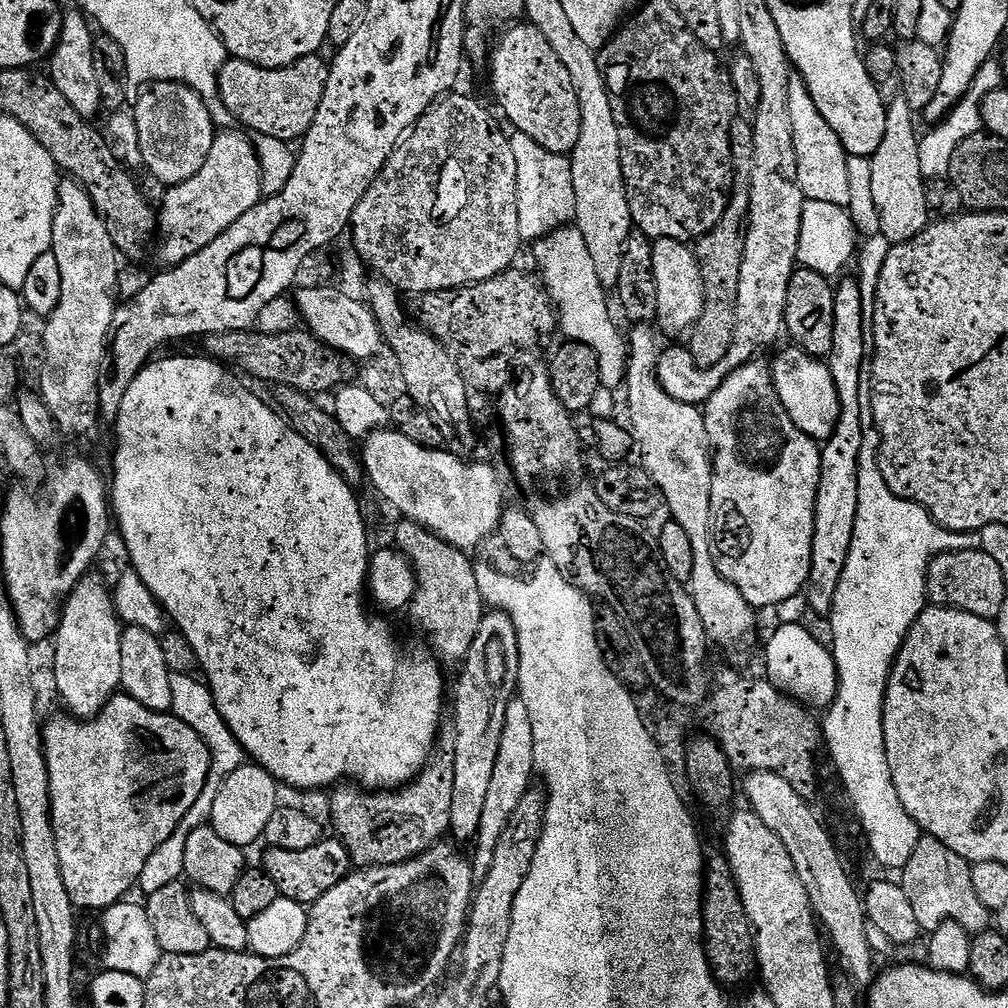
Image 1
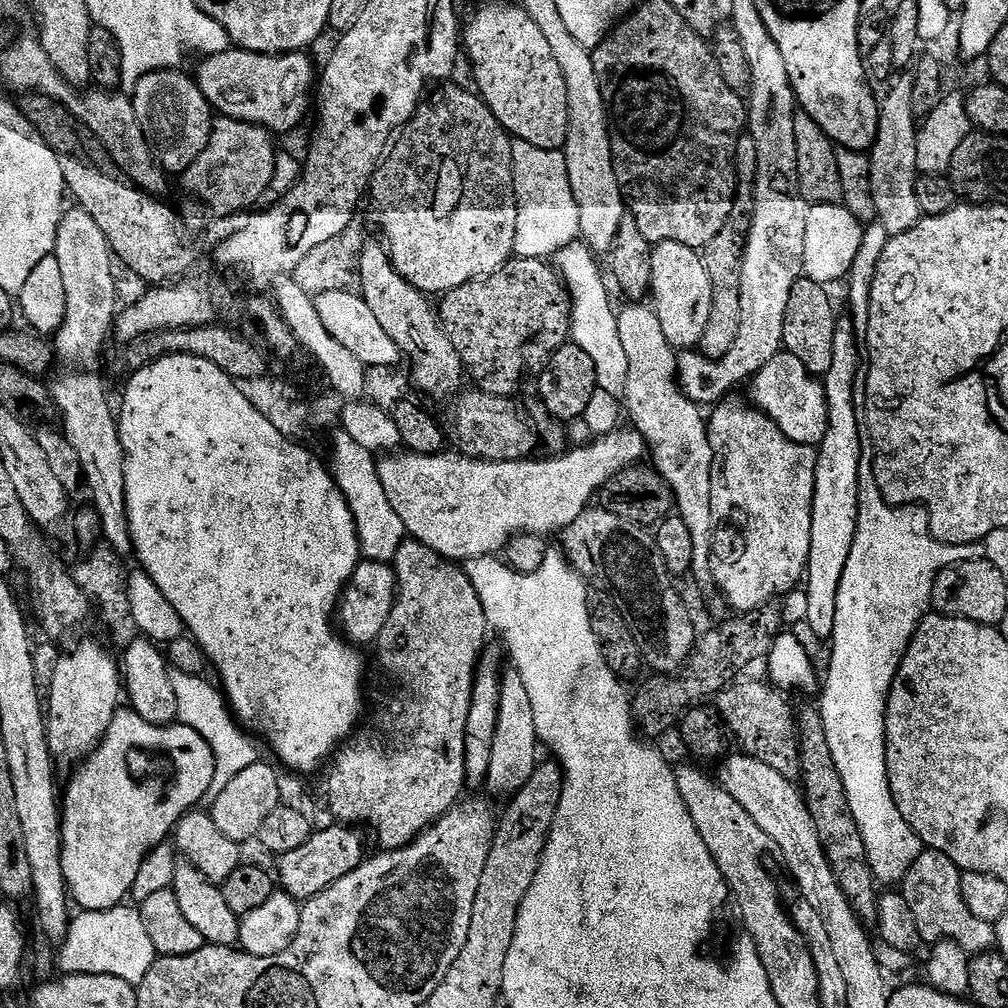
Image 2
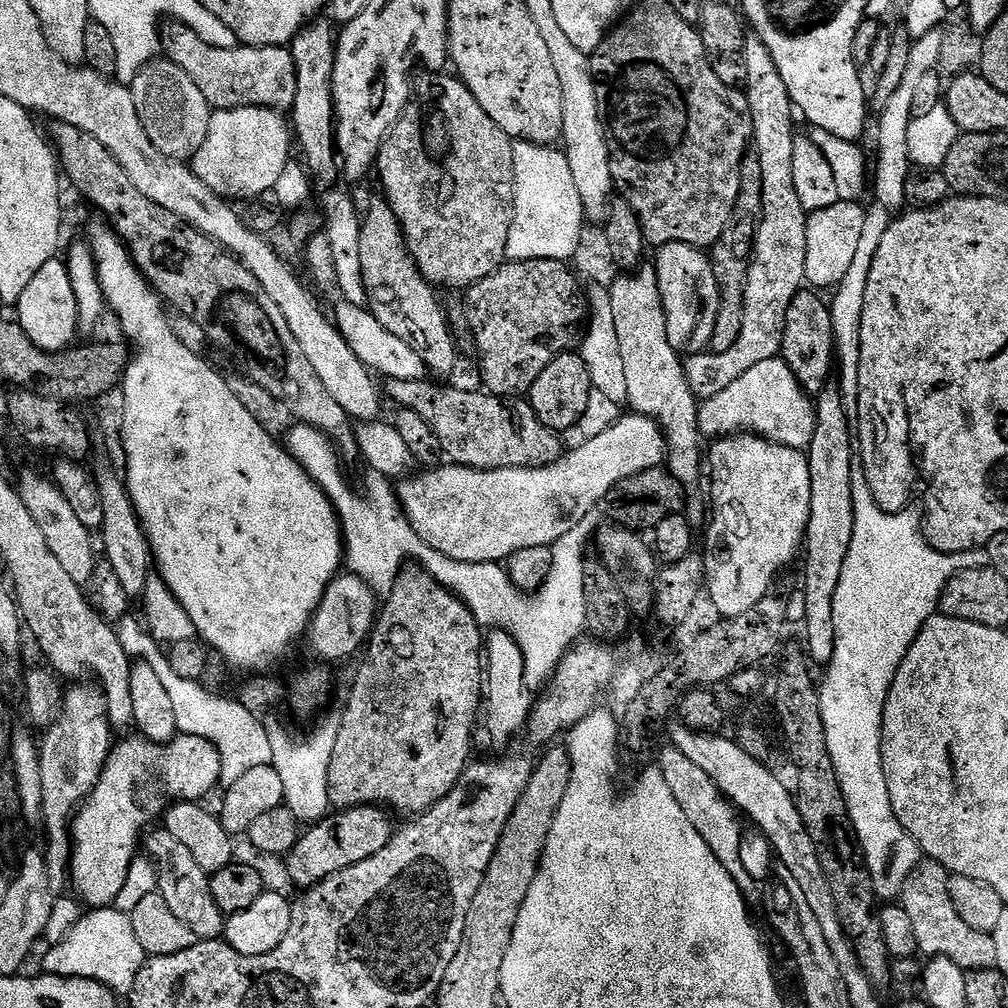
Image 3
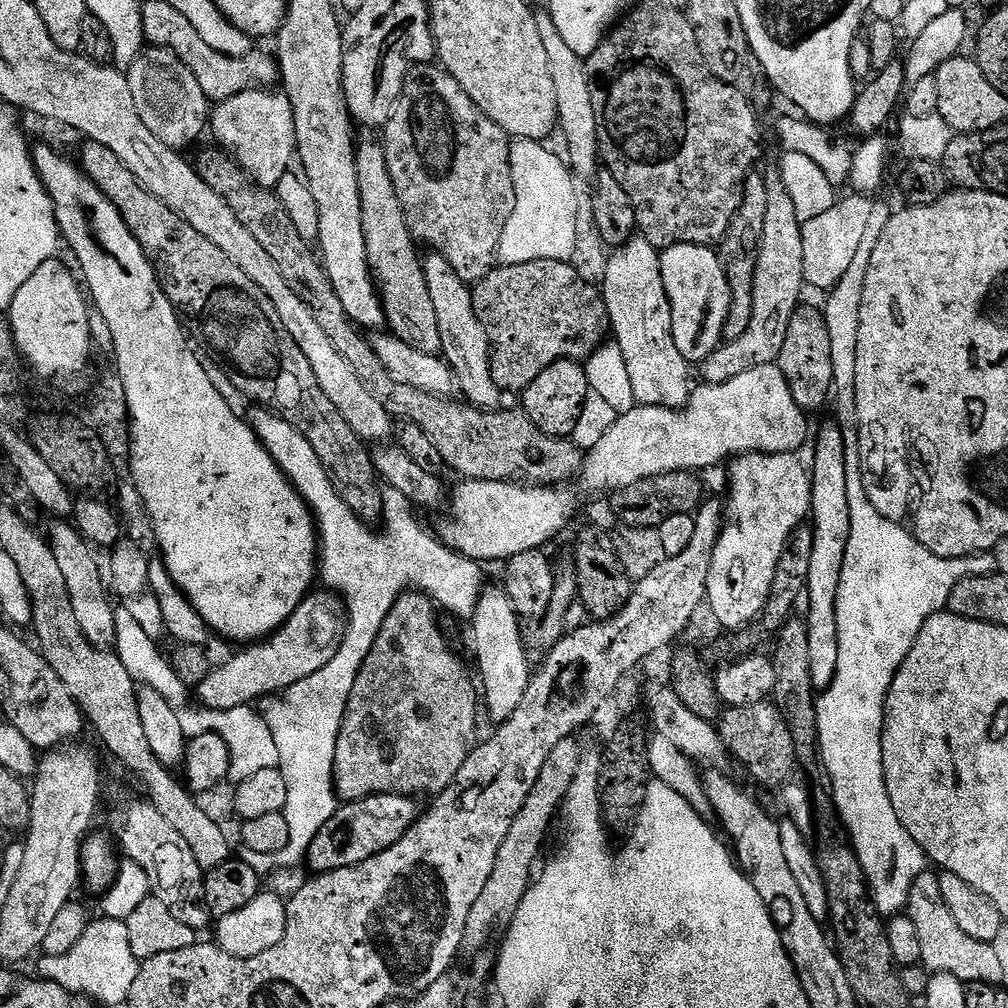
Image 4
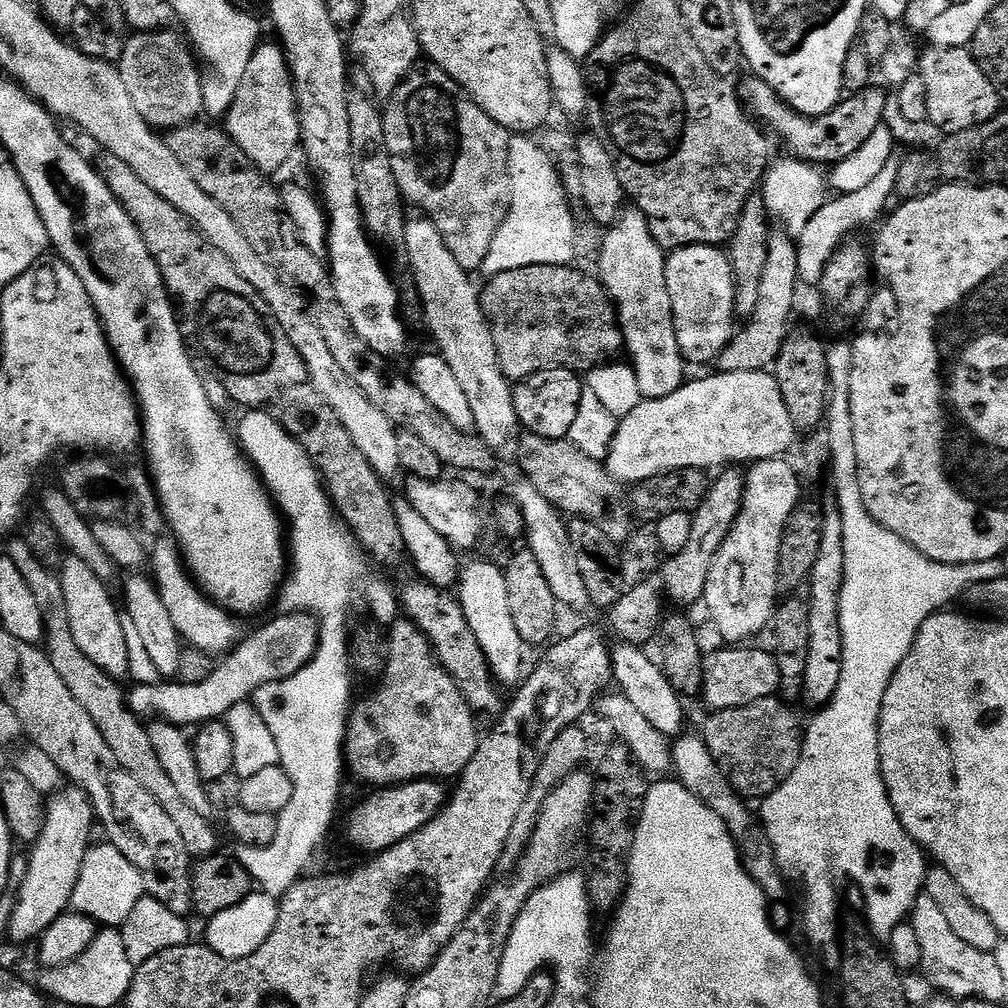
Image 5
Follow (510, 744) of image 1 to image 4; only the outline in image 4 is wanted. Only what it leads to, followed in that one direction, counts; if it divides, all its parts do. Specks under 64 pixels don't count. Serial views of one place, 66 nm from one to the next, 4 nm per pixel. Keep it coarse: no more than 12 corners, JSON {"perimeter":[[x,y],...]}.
{"perimeter":[[503,587],[470,620],[482,704],[510,719],[532,681],[522,621]]}

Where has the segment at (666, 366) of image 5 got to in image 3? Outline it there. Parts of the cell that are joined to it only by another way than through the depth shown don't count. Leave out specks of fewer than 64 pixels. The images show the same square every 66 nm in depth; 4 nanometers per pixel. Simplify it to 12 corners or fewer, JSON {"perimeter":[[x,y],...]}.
{"perimeter":[[655,267],[608,288],[627,407],[664,431],[666,468],[692,490],[698,398],[670,346]]}

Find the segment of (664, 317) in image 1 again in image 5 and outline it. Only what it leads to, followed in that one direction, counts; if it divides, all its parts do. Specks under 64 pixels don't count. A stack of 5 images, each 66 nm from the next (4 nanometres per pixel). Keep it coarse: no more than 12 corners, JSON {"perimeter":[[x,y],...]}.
{"perimeter":[[669,251],[680,353],[713,363],[738,331],[728,253]]}

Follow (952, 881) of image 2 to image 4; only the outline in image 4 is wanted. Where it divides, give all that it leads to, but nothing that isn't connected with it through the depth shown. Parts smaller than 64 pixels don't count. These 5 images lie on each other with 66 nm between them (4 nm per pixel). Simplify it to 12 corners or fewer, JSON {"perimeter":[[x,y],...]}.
{"perimeter":[[926,870],[906,914],[920,964],[965,986],[1005,983],[992,943],[970,938]]}

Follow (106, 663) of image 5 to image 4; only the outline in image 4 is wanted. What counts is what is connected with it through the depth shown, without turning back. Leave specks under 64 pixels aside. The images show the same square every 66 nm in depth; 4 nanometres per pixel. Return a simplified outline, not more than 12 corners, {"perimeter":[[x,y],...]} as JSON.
{"perimeter":[[56,522],[46,539],[74,618],[95,648],[116,643],[97,549]]}

